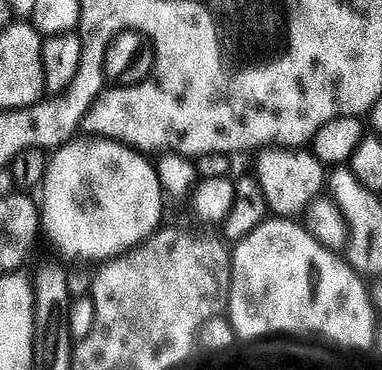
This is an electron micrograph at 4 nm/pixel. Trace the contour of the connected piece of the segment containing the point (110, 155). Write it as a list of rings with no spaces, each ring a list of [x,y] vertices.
[[[98,136],[72,140],[50,155],[41,187],[41,226],[46,237],[48,234],[63,249],[64,259],[84,258],[102,264],[135,249],[160,229],[165,195],[158,169],[146,161],[150,162],[140,151]]]

